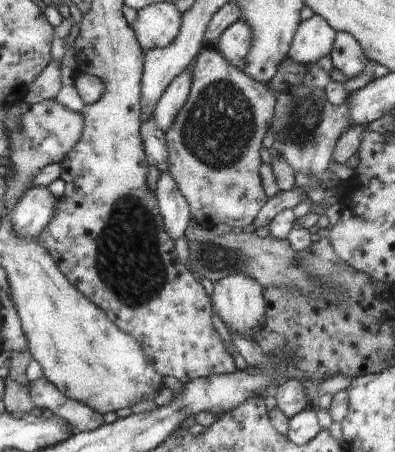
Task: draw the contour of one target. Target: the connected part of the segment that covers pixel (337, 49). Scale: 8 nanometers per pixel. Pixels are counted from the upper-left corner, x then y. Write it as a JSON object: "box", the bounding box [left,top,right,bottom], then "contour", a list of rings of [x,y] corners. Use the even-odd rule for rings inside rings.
{"box":[329,31,369,78],"contour":[[[343,31],[337,32],[334,48],[329,55],[334,60],[335,68],[350,78],[359,76],[369,60],[359,41],[351,33]]]}

